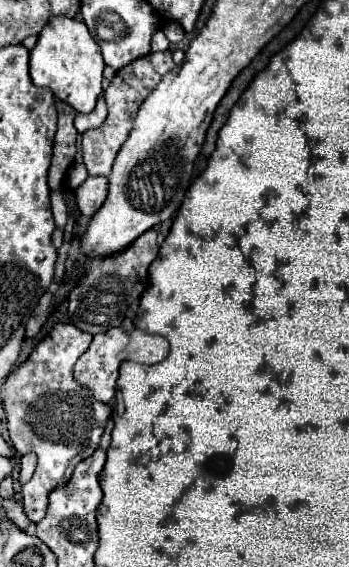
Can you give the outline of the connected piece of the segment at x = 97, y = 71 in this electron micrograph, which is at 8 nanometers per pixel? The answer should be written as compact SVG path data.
M51 19L39 33L37 45L31 49L31 79L37 87L47 87L53 95L69 103L77 113L91 113L101 95L103 57L101 49L79 19Z

